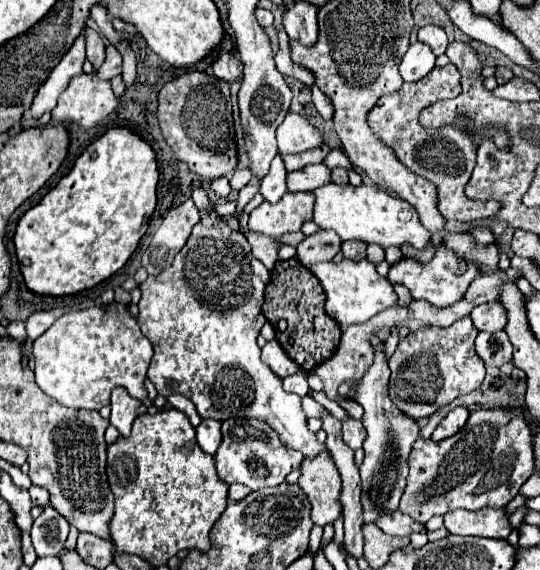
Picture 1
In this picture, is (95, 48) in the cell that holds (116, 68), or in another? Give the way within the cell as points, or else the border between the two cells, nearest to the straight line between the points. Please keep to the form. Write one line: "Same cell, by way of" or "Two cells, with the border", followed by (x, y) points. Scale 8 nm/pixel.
Two cells, with the border (95, 72), (98, 72), (98, 69), (100, 69), (100, 67), (104, 64), (106, 43)

